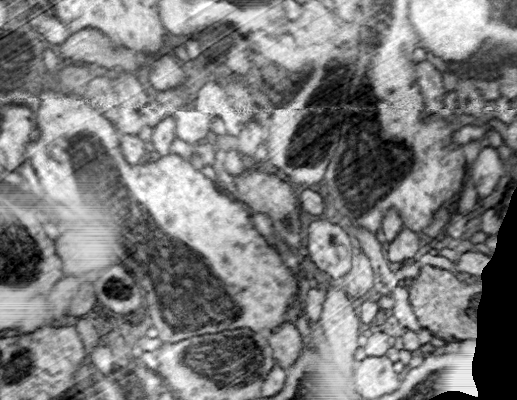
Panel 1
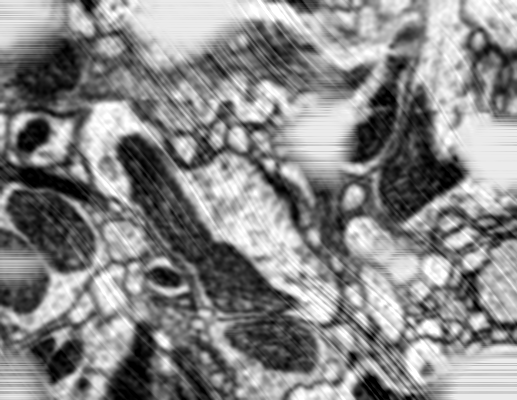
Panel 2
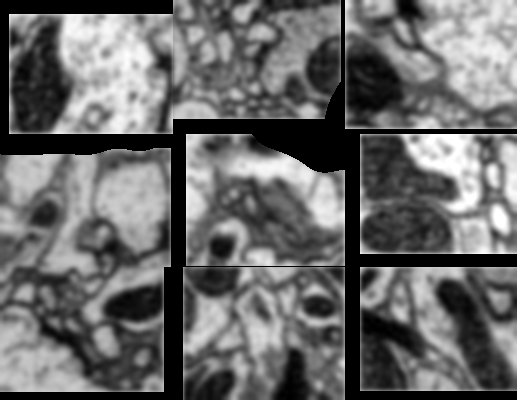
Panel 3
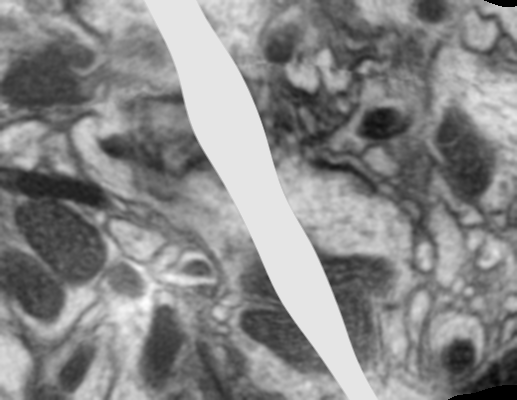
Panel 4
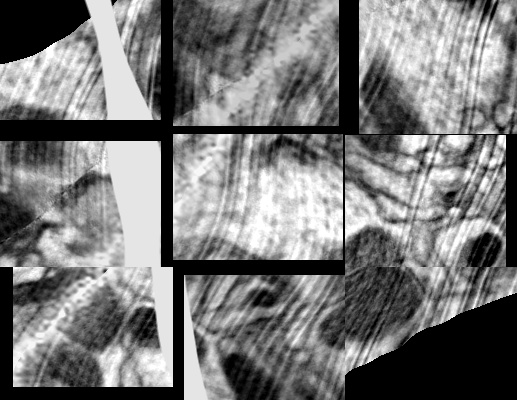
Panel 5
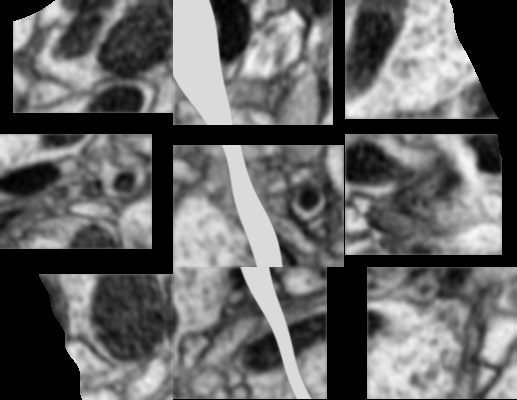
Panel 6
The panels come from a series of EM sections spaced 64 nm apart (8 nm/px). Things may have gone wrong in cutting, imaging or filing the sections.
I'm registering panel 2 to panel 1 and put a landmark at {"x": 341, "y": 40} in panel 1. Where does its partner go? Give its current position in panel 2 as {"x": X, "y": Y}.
{"x": 399, "y": 38}

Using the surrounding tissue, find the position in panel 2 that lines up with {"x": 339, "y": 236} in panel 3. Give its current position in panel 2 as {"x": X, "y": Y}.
{"x": 359, "y": 72}

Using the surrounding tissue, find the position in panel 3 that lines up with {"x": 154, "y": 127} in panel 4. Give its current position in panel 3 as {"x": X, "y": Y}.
{"x": 479, "y": 277}

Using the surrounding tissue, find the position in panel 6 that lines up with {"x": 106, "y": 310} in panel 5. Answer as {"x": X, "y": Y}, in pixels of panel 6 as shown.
{"x": 141, "y": 59}

